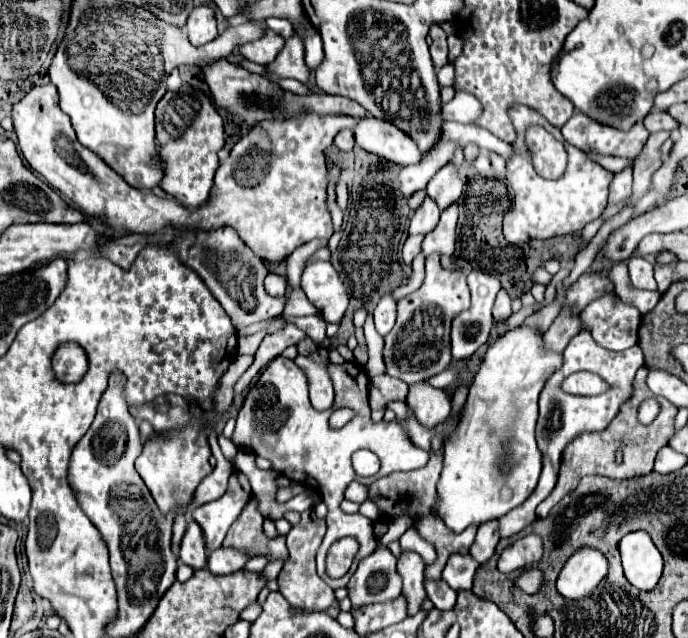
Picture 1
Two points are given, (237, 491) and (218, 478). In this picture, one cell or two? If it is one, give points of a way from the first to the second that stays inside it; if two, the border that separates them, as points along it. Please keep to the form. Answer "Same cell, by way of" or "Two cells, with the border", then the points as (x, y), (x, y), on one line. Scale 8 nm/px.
Two cells, with the border (190, 510), (222, 497), (227, 490), (229, 477), (235, 469)

